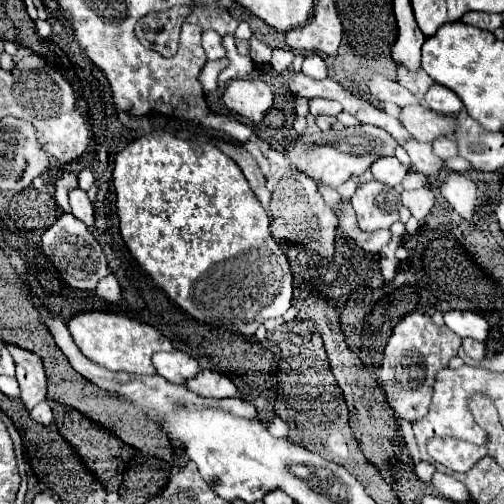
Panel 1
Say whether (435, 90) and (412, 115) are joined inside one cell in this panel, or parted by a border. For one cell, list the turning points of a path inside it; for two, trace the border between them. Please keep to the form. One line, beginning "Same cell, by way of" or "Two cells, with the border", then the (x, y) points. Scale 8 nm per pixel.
Two cells, with the border (424, 103), (426, 107), (429, 107), (431, 110), (434, 110), (439, 114), (457, 115)

